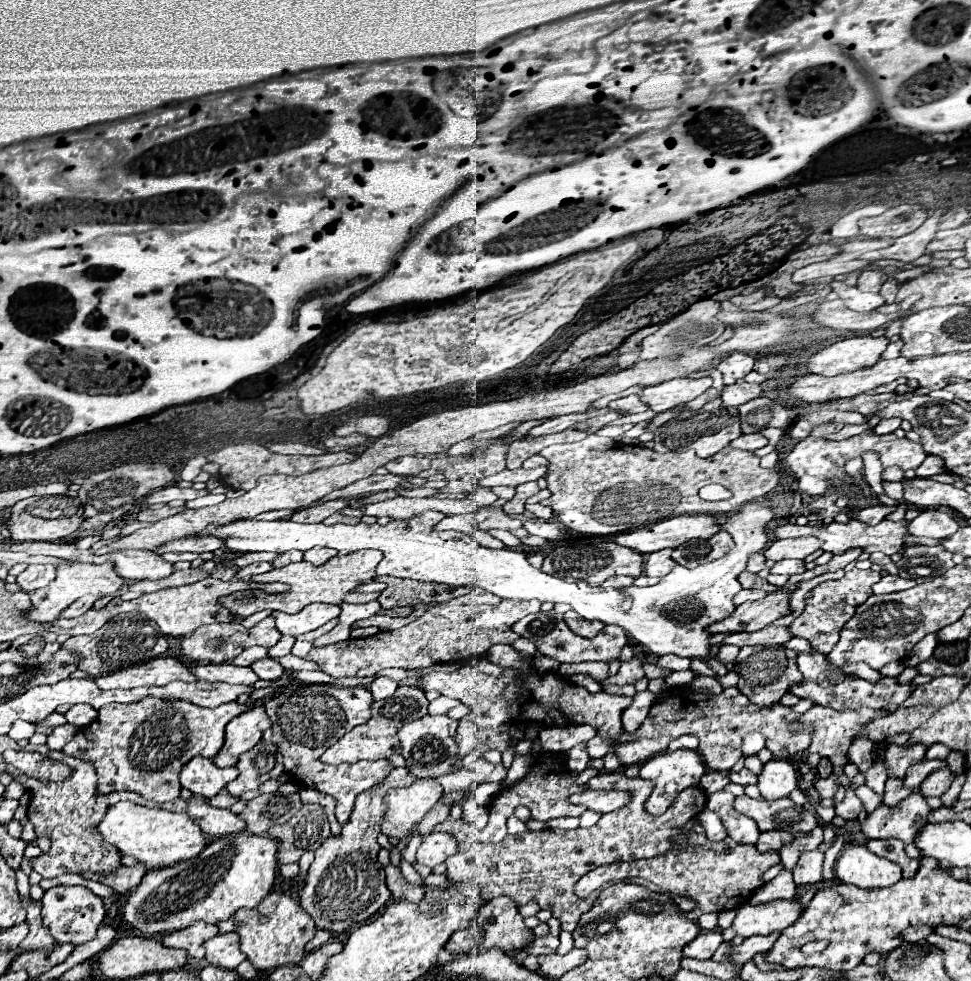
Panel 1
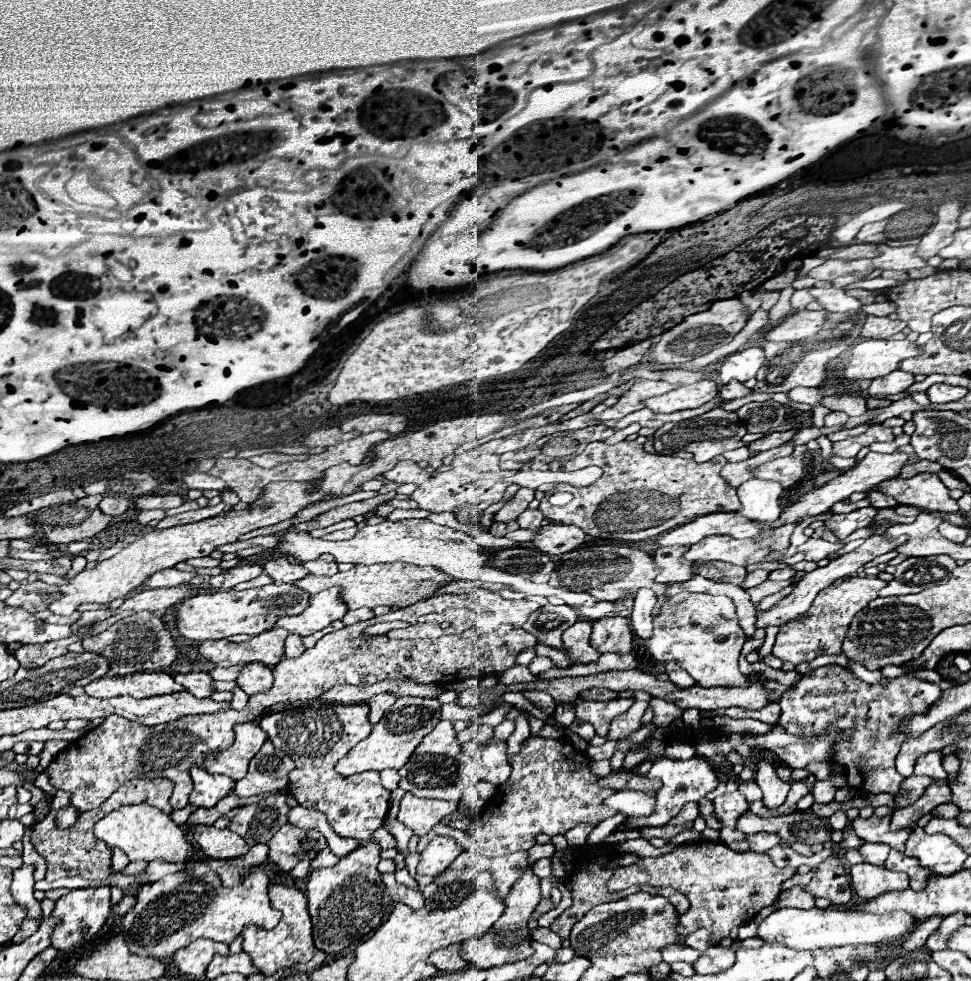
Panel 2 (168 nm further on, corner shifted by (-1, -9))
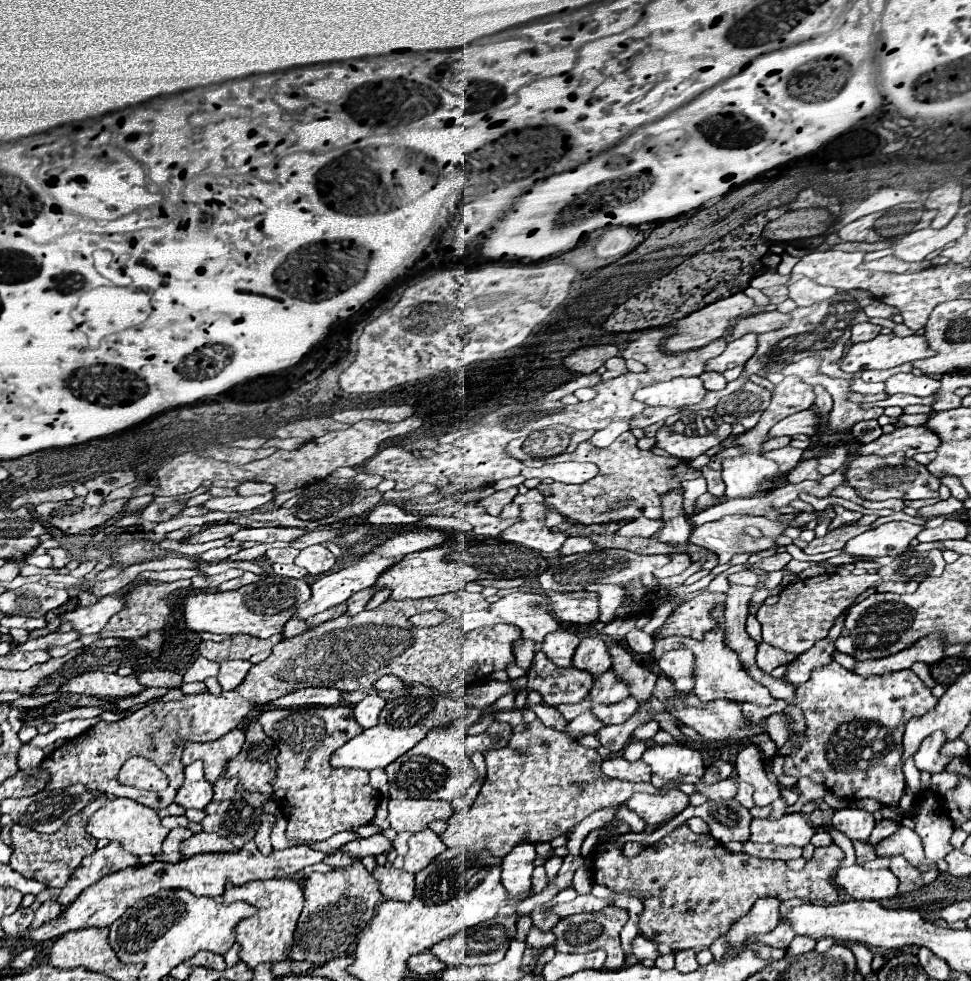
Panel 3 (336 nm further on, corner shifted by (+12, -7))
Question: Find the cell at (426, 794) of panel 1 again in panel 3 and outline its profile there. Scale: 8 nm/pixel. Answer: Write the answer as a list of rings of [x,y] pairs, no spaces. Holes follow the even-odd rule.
[[[390,799],[388,821],[396,831],[422,831],[434,819],[450,819],[452,805],[432,799]]]

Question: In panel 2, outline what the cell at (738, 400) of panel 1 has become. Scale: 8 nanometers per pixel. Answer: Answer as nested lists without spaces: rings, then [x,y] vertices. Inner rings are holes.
[[[733,379],[733,381],[729,381],[729,383],[725,383],[725,385],[719,387],[719,395],[723,399],[739,399],[739,397],[749,395],[749,389],[741,381]]]

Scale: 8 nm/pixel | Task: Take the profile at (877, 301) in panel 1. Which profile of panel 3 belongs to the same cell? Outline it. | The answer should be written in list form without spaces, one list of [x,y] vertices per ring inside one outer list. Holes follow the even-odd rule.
[[[802,277],[796,283],[792,283],[788,289],[790,289],[790,299],[794,299],[800,307],[810,307],[812,303],[832,299],[838,293],[834,287],[818,285],[816,281],[810,281],[806,277]]]

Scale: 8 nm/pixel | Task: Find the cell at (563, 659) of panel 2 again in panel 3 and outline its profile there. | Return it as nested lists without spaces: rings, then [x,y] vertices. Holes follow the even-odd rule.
[[[544,651],[536,653],[526,677],[528,687],[538,691],[544,697],[544,703],[552,707],[560,703],[578,703],[586,699],[594,685],[592,673],[580,671],[576,667],[558,667],[544,655]],[[576,687],[584,689],[576,691]]]

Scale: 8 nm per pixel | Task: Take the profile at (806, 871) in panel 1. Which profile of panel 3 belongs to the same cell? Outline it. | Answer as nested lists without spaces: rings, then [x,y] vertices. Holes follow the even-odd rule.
[[[762,897],[754,903],[750,913],[734,923],[734,929],[728,931],[728,951],[730,949],[742,949],[744,939],[754,933],[768,933],[778,925],[778,911],[780,911],[780,899],[776,897]]]

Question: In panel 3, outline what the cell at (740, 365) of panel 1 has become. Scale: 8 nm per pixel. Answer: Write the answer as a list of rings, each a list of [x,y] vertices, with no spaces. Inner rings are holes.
[[[744,335],[740,339],[734,339],[726,345],[724,353],[706,363],[706,371],[724,373],[730,367],[740,367],[754,355],[754,351],[756,351],[756,335]]]

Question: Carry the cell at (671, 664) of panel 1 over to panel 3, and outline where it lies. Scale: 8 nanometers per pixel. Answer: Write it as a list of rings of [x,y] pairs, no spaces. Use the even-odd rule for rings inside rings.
[[[688,649],[668,651],[658,659],[660,671],[670,679],[676,691],[692,691],[692,669],[694,657],[690,657]]]

